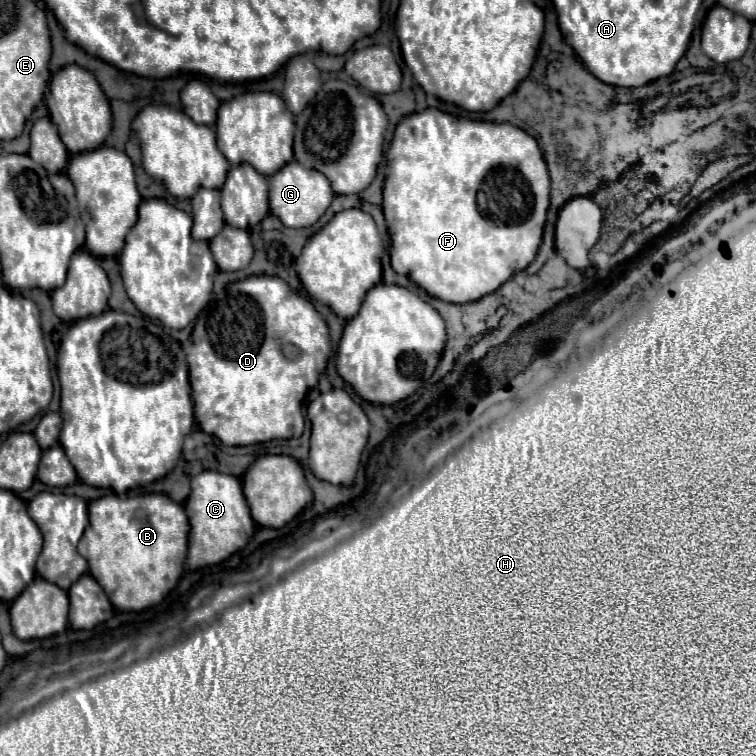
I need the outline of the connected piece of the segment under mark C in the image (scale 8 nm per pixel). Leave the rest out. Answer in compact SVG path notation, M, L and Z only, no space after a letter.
M214 470L200 472L192 478L192 492L184 504L184 510L190 520L190 548L186 563L192 570L220 564L222 560L244 548L244 544L248 544L254 534L254 520L248 512L248 504L242 494L242 484L236 476Z

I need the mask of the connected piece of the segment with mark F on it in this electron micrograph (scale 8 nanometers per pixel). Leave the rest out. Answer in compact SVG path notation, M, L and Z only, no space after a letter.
M428 108L402 118L396 126L386 158L388 174L384 180L382 208L392 238L392 268L398 274L412 278L428 294L444 302L474 302L498 290L536 258L550 204L550 176L538 142L530 134L512 124L474 122Z

